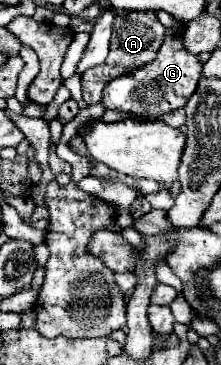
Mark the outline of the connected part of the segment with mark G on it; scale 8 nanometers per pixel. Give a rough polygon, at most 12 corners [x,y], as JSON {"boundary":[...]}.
{"boundary":[[166,28],[154,62],[114,78],[102,104],[140,120],[186,106],[202,76]]}

